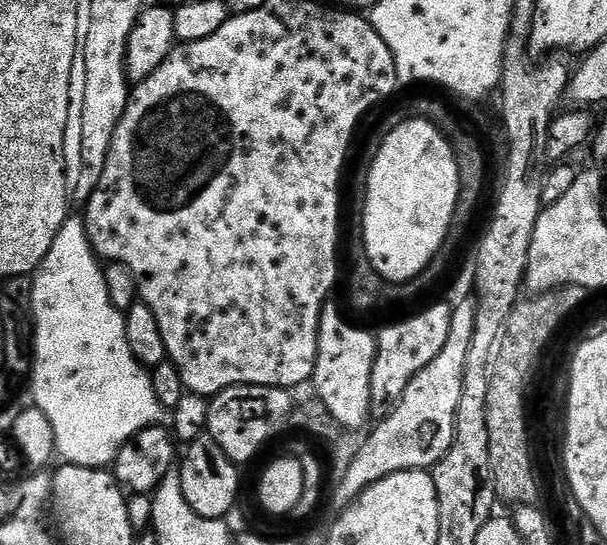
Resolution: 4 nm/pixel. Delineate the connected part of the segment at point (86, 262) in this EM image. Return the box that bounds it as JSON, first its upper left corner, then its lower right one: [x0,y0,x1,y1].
[31,216,163,469]

